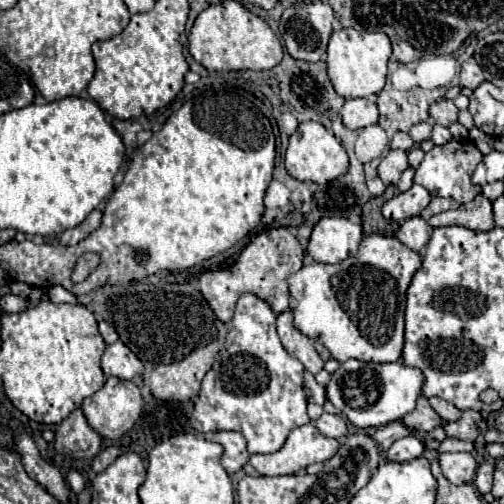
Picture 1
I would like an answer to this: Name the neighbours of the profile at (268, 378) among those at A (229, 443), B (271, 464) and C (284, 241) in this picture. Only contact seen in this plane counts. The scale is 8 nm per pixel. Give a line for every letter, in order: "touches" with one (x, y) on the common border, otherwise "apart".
A: touches (237, 432)
B: touches (283, 443)
C: touches (255, 296)

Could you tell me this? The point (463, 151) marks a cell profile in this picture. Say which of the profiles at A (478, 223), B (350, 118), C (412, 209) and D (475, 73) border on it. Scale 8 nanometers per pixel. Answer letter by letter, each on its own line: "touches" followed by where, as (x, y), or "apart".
A: touches (470, 200)
B: apart
C: touches (423, 186)
D: apart

